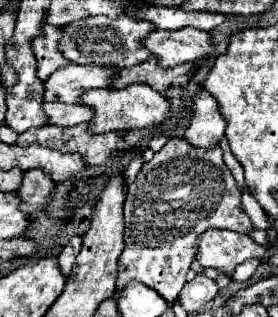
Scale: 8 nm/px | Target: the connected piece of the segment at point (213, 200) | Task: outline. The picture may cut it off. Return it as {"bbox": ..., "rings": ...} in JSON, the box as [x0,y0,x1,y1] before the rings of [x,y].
{"bbox":[114,139,252,301],"rings":[[[170,139],[136,175],[128,187],[124,217],[124,251],[118,261],[118,285],[114,299],[126,283],[138,281],[153,288],[168,301],[176,301],[186,283],[186,273],[196,259],[196,243],[210,227],[246,233],[252,223],[240,207],[242,191],[222,161],[222,149],[202,151],[188,141]]]}

